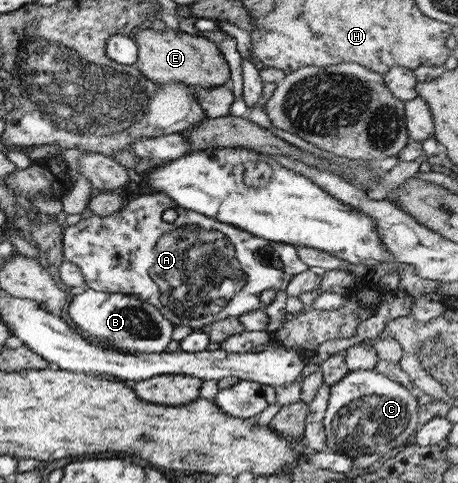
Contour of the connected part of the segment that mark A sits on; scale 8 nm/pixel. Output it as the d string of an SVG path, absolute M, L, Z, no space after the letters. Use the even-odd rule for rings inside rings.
M149 193L141 194L140 196L133 198L126 202L124 208L119 208L115 213L105 217L89 216L88 218L81 218L76 224L69 225L63 231L62 237L62 257L63 261L67 261L72 265L75 265L82 275L85 285L89 289L93 289L95 292L104 293L121 293L129 296L134 296L141 302L146 302L157 308L157 311L161 315L170 321L174 326L185 325L190 327L193 331L199 330L204 325L219 321L220 319L227 317L239 317L243 313L249 313L250 311L257 311L260 309L263 313L269 314L269 324L267 324L266 332L271 335L273 331L285 321L287 318L287 312L285 311L286 301L286 287L289 280L299 273L303 273L308 270L307 265L304 265L296 255L296 247L285 243L276 243L275 241L266 241L265 239L254 237L253 234L246 233L241 229L235 228L232 225L215 221L210 217L205 217L201 213L195 213L193 210L183 209L175 205L166 195L162 193ZM165 209L175 209L177 212L177 218L172 223L165 223L161 220L160 215ZM271 289L275 292L275 299L270 305L261 305L259 301L259 295L262 291Z

